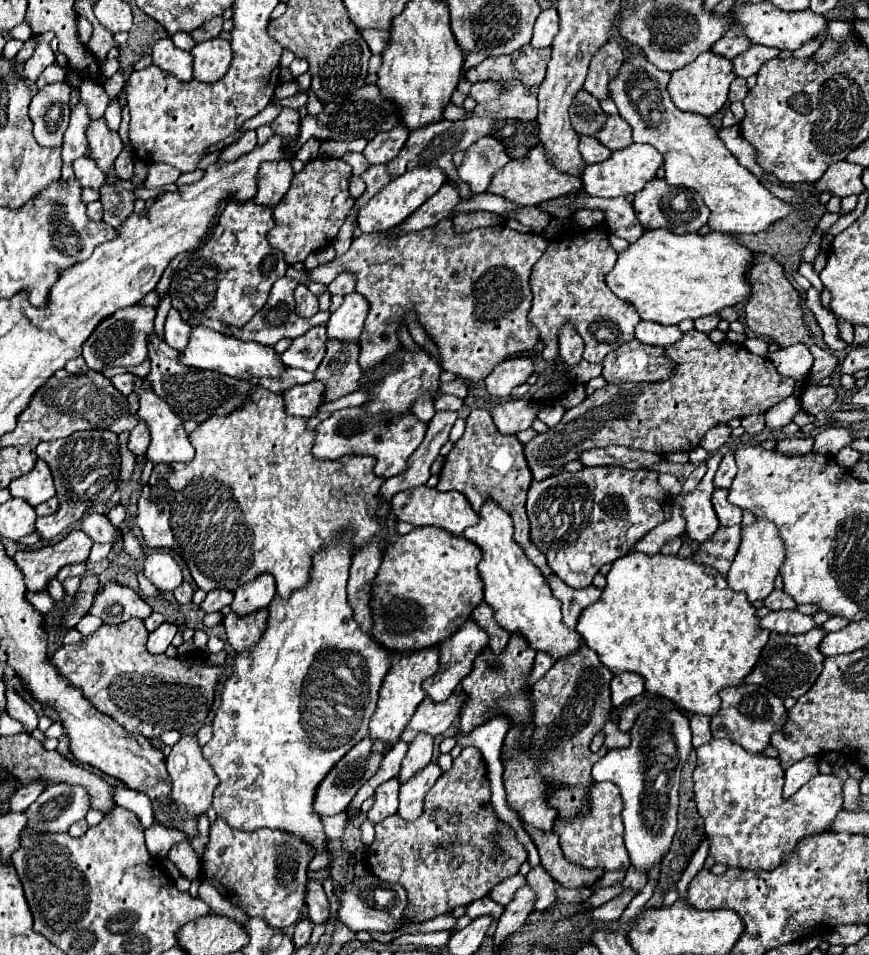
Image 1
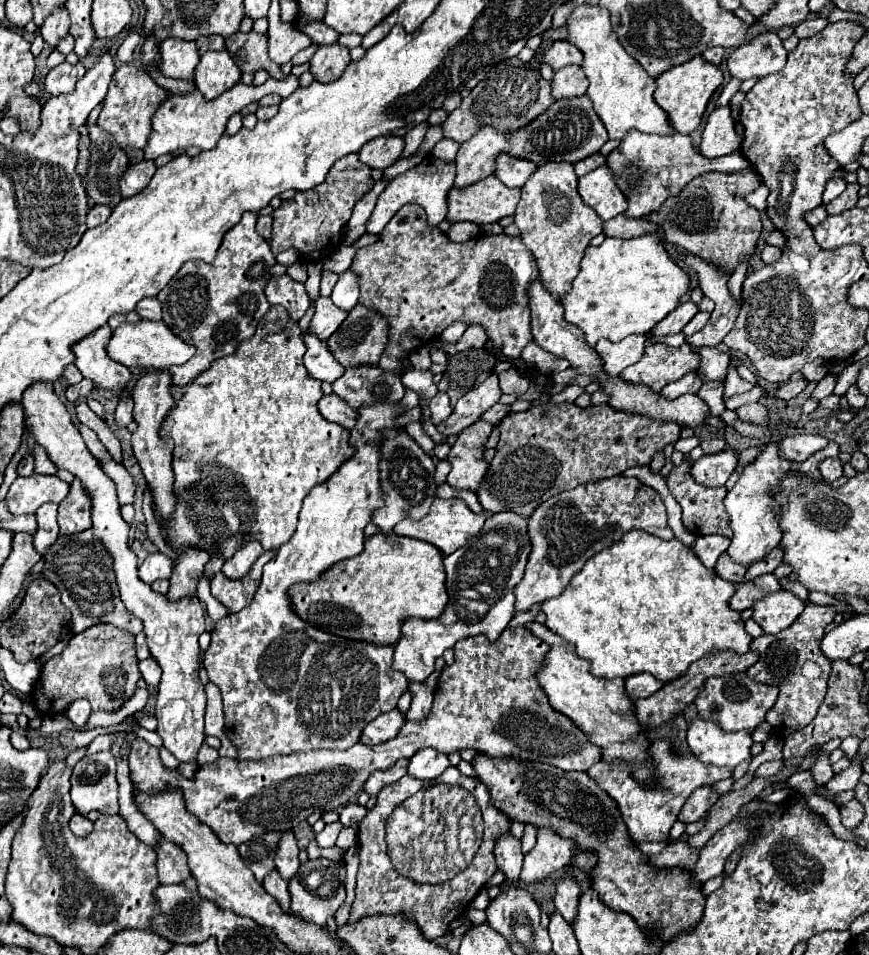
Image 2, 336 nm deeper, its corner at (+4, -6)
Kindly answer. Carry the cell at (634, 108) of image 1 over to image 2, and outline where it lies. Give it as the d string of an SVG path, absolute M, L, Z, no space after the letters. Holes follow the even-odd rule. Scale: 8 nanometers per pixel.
M576 6L566 24L570 32L566 40L574 42L584 54L582 70L590 82L588 98L592 100L596 114L604 122L610 140L620 142L630 130L640 130L658 136L674 134L668 114L652 98L654 78L648 76L644 68L620 46L616 34L612 32L608 10L602 6Z

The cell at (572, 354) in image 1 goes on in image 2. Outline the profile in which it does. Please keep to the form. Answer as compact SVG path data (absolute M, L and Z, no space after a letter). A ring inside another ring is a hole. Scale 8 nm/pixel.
M542 162L522 186L522 198L514 214L520 238L536 258L542 286L546 286L558 302L562 294L570 290L570 282L578 274L578 264L590 240L602 232L602 218L598 218L590 206L584 206L576 188L578 176L570 162Z

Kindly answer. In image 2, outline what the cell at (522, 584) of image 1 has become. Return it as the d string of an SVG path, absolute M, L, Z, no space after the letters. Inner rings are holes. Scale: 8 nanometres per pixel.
M528 622L524 626L530 630L534 636L542 638L548 646L550 652L542 660L542 668L538 668L536 678L542 690L546 692L550 706L562 714L566 714L582 732L590 734L590 740L598 746L602 746L602 760L604 762L630 762L634 768L634 778L638 782L654 782L652 768L646 760L646 752L650 746L650 740L638 734L638 722L634 722L634 704L624 692L624 680L614 678L614 680L600 680L592 674L590 662L582 660L576 656L574 646L566 642L562 636L554 634L548 630L544 624L538 622Z

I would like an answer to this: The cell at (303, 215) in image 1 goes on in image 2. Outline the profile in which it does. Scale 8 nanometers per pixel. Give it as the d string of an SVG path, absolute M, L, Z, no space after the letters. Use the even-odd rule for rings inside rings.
M348 154L346 158L334 162L326 182L314 186L314 190L298 192L292 200L284 200L274 210L274 224L270 236L272 254L284 250L296 250L308 262L324 262L334 254L342 242L344 226L352 216L354 204L374 186L370 168L358 160L358 154Z

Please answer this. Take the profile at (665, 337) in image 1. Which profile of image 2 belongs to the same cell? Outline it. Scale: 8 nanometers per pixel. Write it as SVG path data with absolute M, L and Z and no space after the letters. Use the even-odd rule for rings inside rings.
M688 300L682 306L678 306L678 310L670 312L664 320L658 322L658 326L654 326L654 330L650 330L648 336L670 336L670 334L678 334L682 332L682 328L692 320L692 316L698 312L698 308Z

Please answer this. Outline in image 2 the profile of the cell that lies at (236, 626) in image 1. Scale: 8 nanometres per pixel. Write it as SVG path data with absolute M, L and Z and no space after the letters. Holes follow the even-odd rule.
M264 552L264 554L256 560L256 564L252 566L252 570L250 570L244 578L240 578L240 580L228 580L222 572L216 574L216 576L212 578L212 584L210 584L212 596L214 596L220 604L224 604L230 614L236 614L238 610L246 608L246 604L252 602L252 598L254 598L254 594L256 594L256 590L258 590L258 586L260 586L262 566L264 566L274 554L276 554L276 552Z

